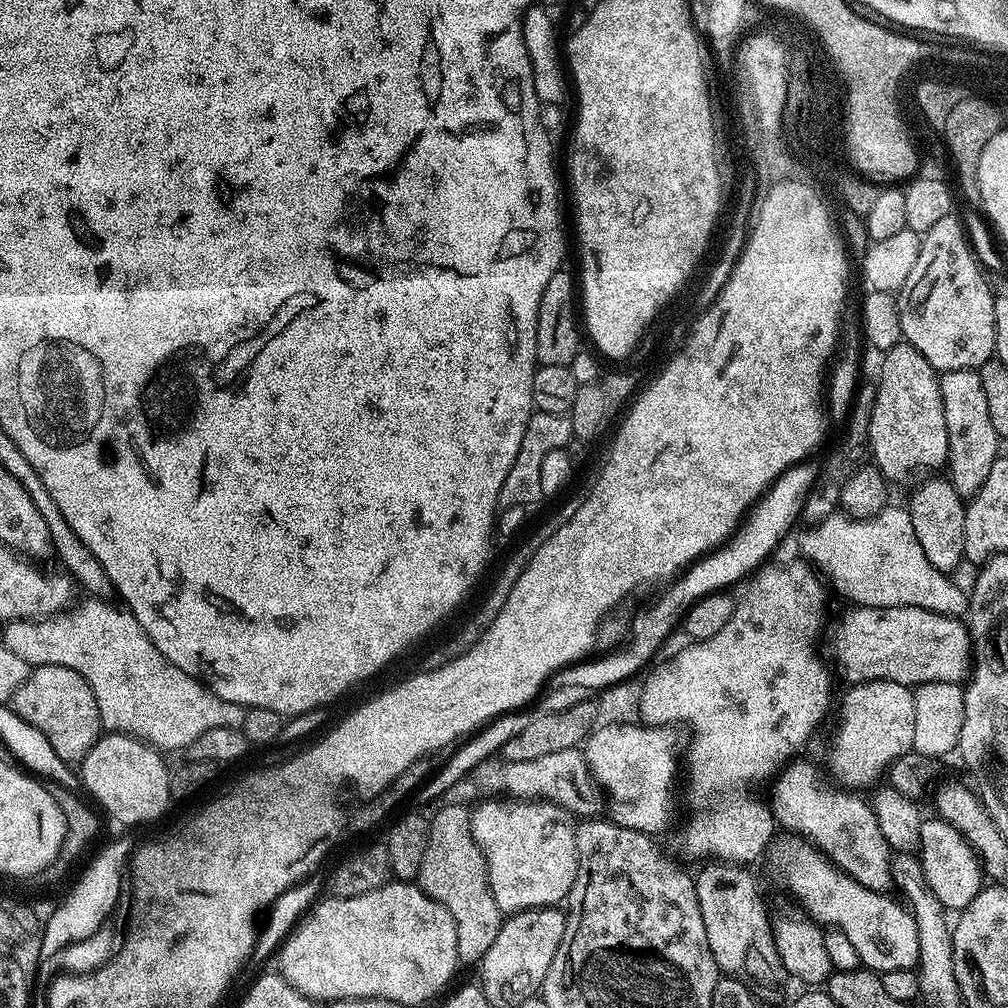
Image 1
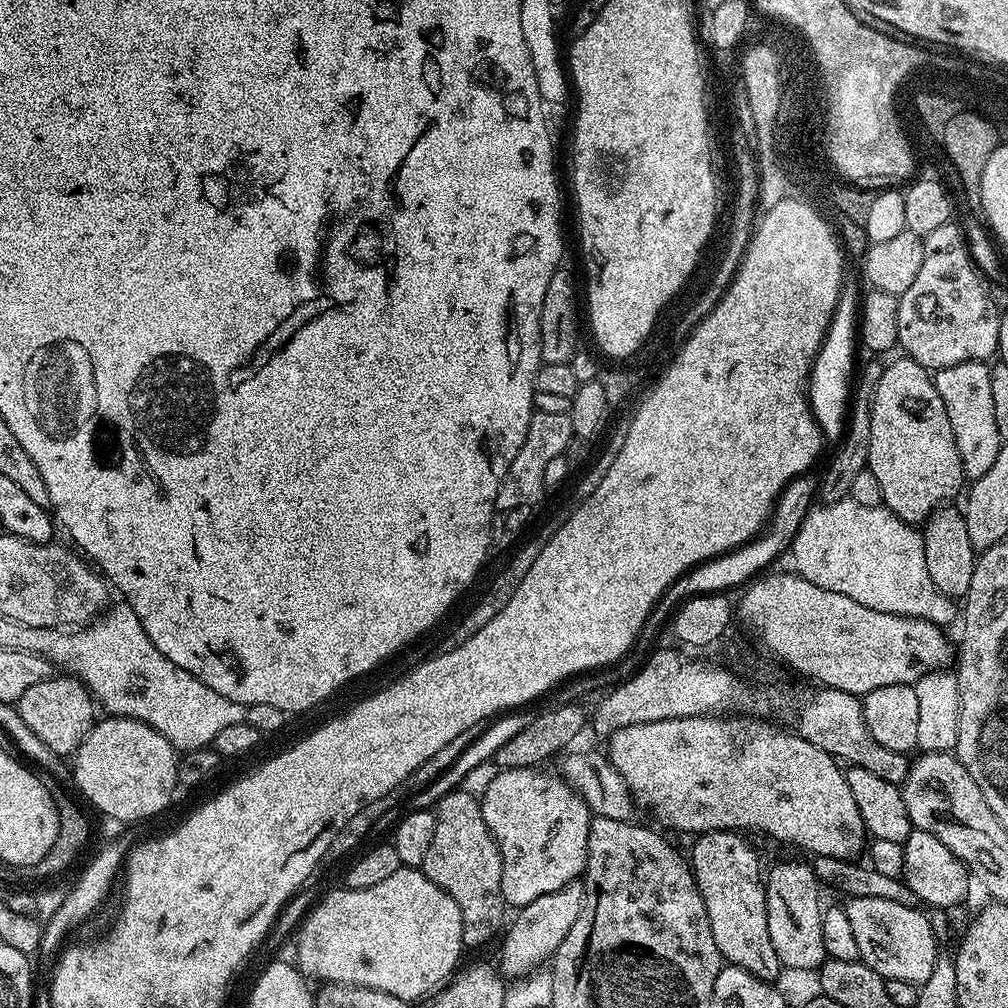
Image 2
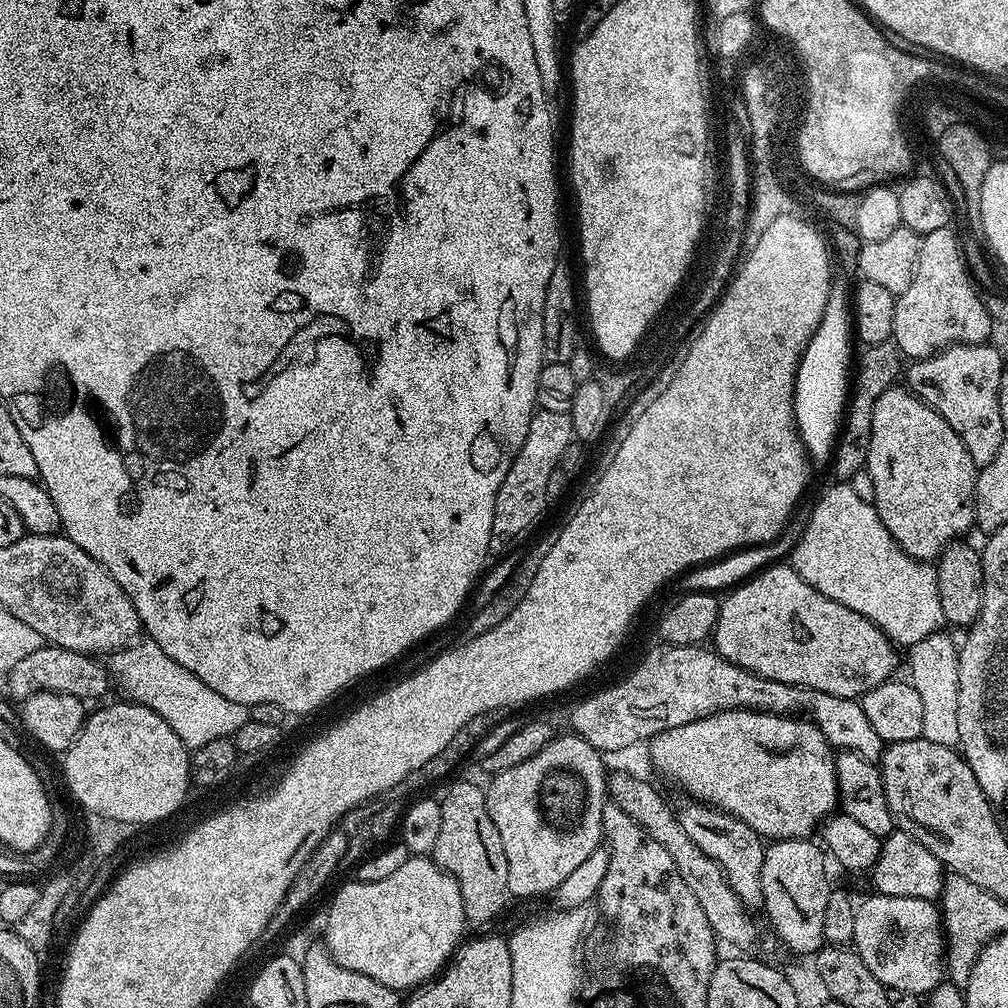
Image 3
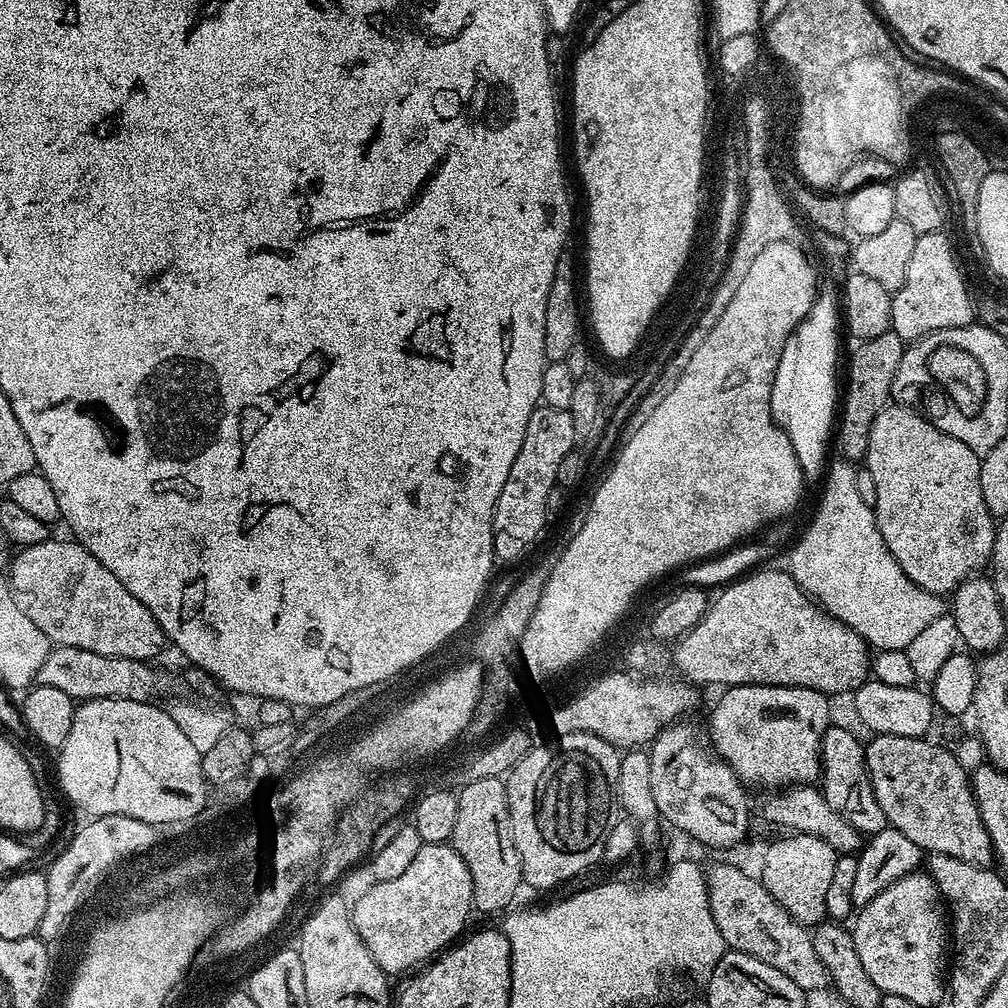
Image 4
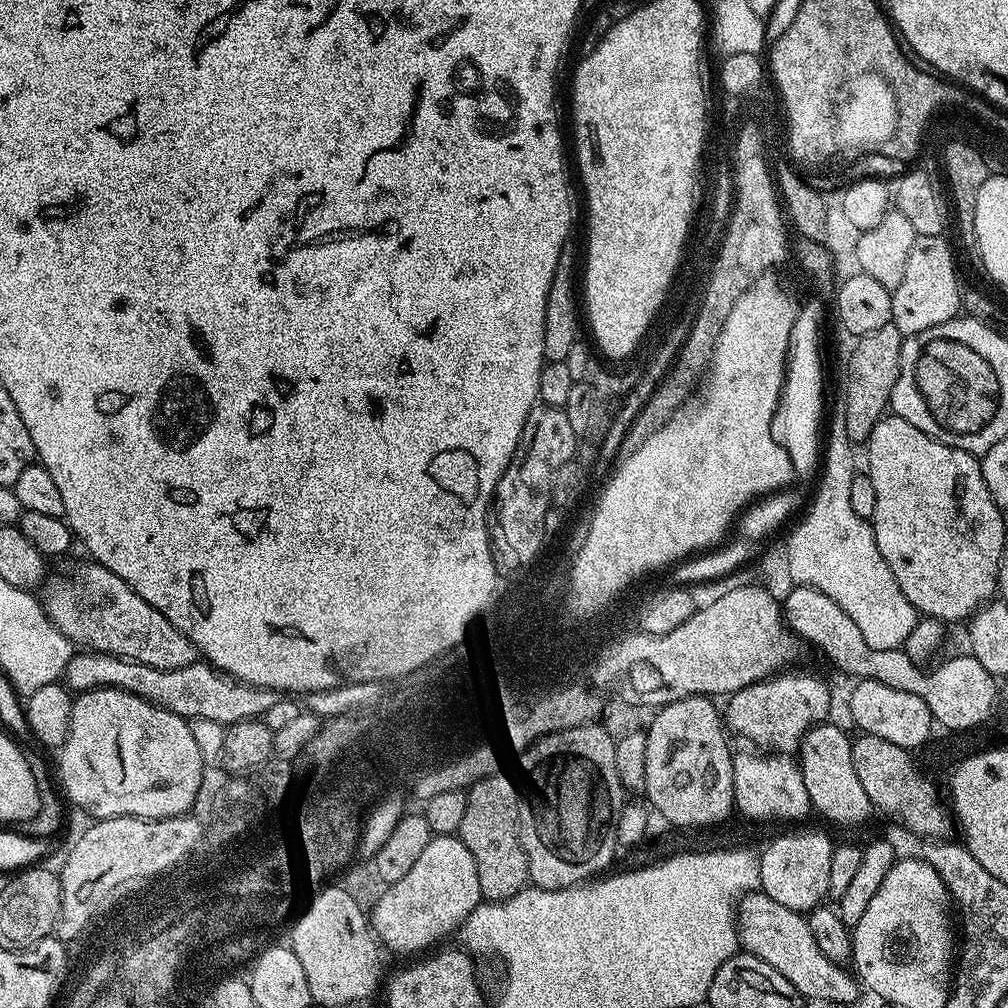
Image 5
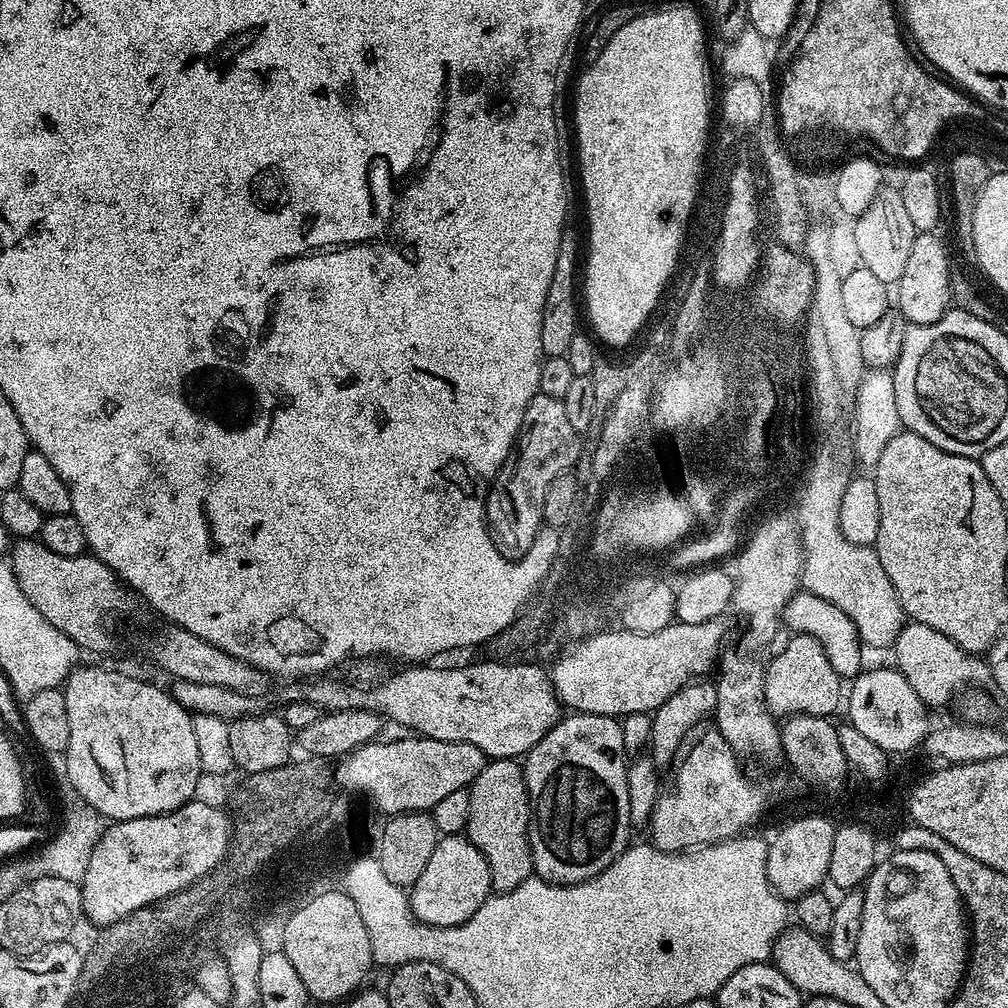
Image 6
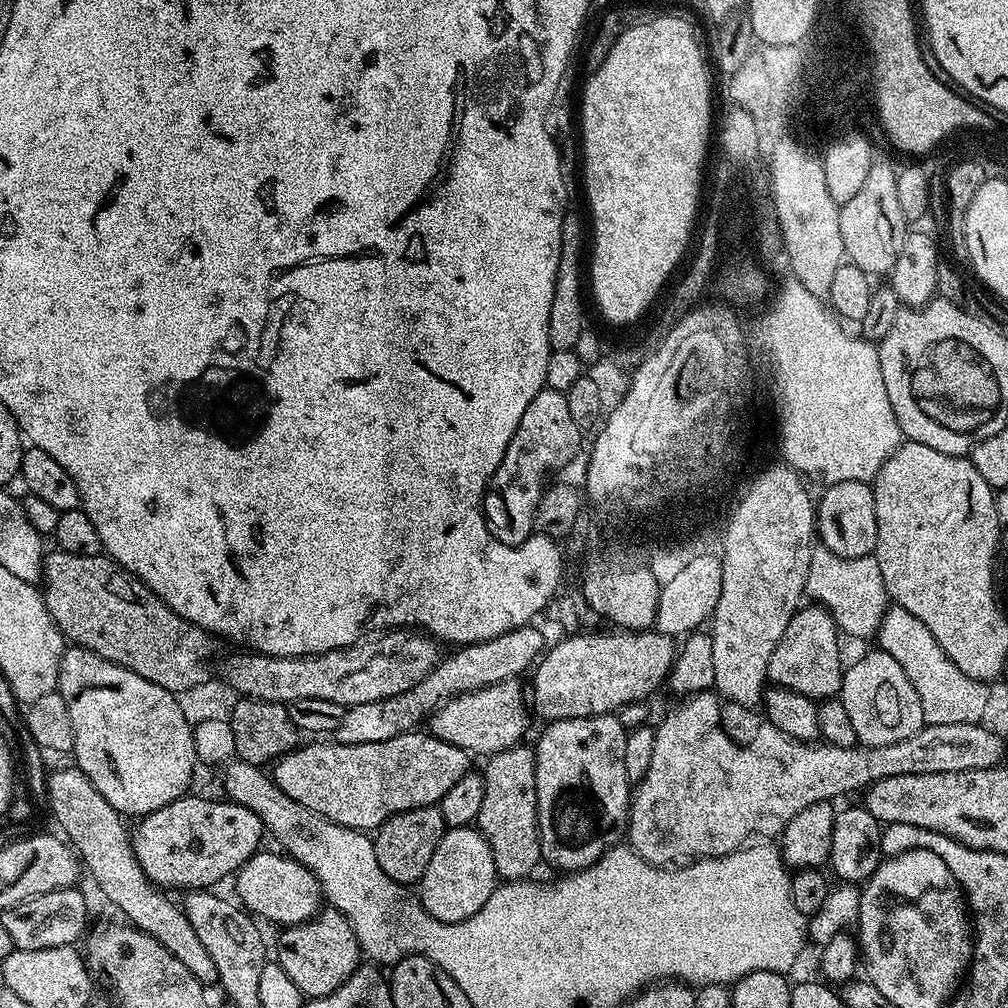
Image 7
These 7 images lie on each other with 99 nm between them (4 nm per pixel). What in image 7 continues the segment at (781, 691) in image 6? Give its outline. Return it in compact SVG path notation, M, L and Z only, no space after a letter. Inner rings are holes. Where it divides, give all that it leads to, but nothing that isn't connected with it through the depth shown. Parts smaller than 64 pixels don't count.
M812 602L796 609L792 621L786 626L786 634L774 646L768 663L768 680L777 688L788 688L811 700L820 702L839 693L844 680L842 663L840 664L841 633L836 627L836 620L827 608Z

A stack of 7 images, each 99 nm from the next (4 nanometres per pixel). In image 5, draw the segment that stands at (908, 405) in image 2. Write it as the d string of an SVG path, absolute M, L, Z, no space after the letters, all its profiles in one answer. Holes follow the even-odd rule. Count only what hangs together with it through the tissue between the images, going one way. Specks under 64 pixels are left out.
M895 414L880 417L868 435L867 448L866 475L874 482L874 514L870 523L878 550L890 566L890 574L894 574L902 594L906 594L921 617L933 616L945 622L967 621L997 595L996 575L1006 546L1005 513L990 498L990 490L986 490L979 459L971 452L938 442Z

